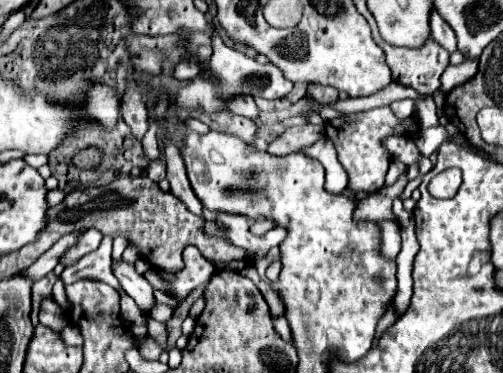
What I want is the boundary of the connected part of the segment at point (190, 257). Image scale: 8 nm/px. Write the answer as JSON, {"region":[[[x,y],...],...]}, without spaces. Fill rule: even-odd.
{"region":[[[194,246],[184,248],[182,260],[184,260],[184,268],[180,272],[156,270],[158,276],[168,282],[166,294],[176,302],[182,302],[196,286],[208,284],[208,280],[216,272],[216,268]]]}

